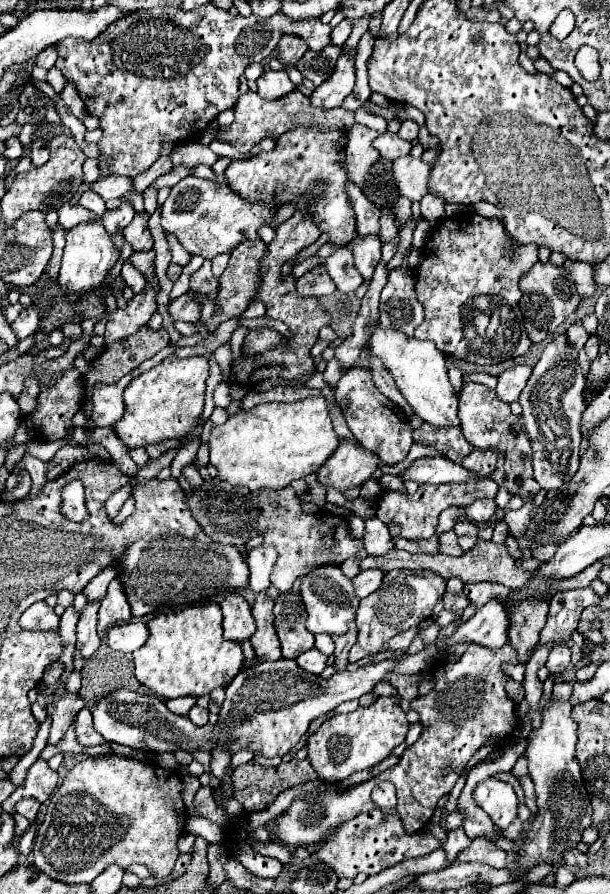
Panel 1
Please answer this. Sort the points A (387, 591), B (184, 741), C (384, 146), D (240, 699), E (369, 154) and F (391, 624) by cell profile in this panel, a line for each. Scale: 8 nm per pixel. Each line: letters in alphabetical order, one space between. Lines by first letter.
A F
B D
C
E

